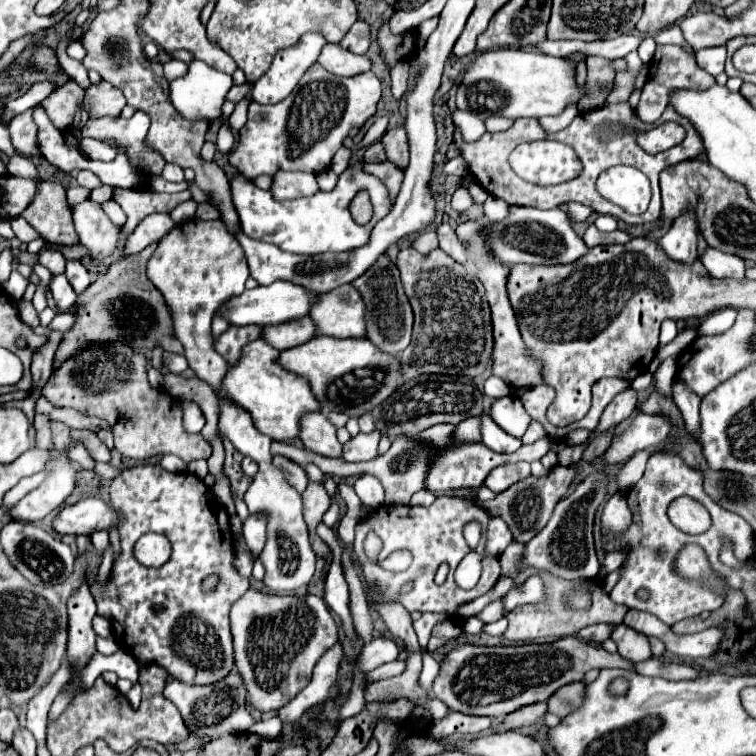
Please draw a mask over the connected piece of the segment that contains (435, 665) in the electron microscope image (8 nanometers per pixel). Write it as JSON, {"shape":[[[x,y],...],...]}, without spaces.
{"shape":[[[426,649],[424,650],[425,654],[423,655],[423,666],[419,677],[419,683],[425,690],[431,690],[434,679],[439,673],[440,665],[433,657],[431,657],[432,653]]]}

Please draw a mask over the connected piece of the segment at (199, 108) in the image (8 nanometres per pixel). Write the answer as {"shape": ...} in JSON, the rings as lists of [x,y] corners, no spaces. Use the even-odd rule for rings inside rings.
{"shape":[[[193,60],[189,64],[189,70],[185,76],[169,82],[169,98],[171,98],[171,104],[175,106],[175,110],[179,110],[179,114],[183,118],[187,118],[187,120],[191,118],[191,122],[201,122],[201,120],[217,122],[223,118],[221,106],[223,106],[225,96],[231,86],[233,86],[233,78],[229,74],[211,68],[201,60]]]}

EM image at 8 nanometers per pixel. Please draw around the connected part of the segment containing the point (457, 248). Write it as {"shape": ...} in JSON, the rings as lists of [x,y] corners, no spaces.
{"shape":[[[439,224],[437,226],[437,238],[439,238],[439,248],[445,250],[451,258],[455,258],[457,262],[465,264],[467,262],[467,254],[465,248],[461,246],[461,242],[457,240],[453,228],[449,224]]]}

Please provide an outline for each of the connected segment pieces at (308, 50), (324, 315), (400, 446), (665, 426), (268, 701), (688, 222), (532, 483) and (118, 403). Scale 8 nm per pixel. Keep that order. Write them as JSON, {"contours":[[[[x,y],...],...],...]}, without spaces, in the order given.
{"contours":[[[[307,32],[295,46],[281,50],[271,68],[255,82],[251,90],[253,100],[259,104],[277,104],[287,98],[305,70],[317,62],[317,56],[325,44],[327,40],[321,32]]],[[[347,284],[327,294],[319,294],[309,312],[317,334],[333,338],[363,338],[363,298]]],[[[395,438],[391,448],[375,458],[375,460],[369,460],[369,462],[359,462],[359,464],[349,464],[349,462],[343,462],[341,458],[327,458],[327,456],[319,456],[311,450],[305,450],[301,446],[293,446],[293,444],[287,444],[287,442],[273,442],[271,444],[271,454],[273,456],[285,456],[285,458],[291,458],[293,462],[297,464],[317,464],[321,468],[323,474],[333,474],[333,476],[339,476],[339,478],[345,478],[345,476],[359,476],[359,474],[375,474],[383,488],[385,488],[385,504],[387,506],[405,506],[409,504],[411,496],[425,488],[423,486],[423,474],[427,474],[427,450],[423,450],[423,446],[419,446],[419,442],[415,442],[415,438]]],[[[637,412],[637,416],[631,420],[631,424],[623,430],[621,436],[613,440],[609,450],[603,454],[605,464],[617,466],[625,464],[637,450],[643,450],[647,446],[659,444],[667,438],[671,430],[671,420],[665,414],[643,414]]],[[[253,588],[231,606],[231,632],[235,664],[247,688],[247,700],[263,714],[293,700],[309,684],[317,660],[339,640],[337,624],[323,598],[313,594],[275,596]]],[[[685,208],[667,234],[661,238],[661,248],[669,254],[669,258],[675,258],[679,262],[693,262],[697,254],[697,236],[699,236],[699,224],[697,214],[691,208]]],[[[557,464],[547,476],[541,476],[541,478],[527,476],[527,478],[515,482],[513,486],[509,486],[507,490],[499,492],[493,500],[487,500],[487,502],[477,500],[477,502],[483,506],[483,510],[489,512],[489,516],[501,516],[507,522],[515,542],[529,542],[549,522],[557,502],[567,494],[575,476],[577,476],[575,466]]],[[[99,346],[99,350],[87,350],[83,358],[67,362],[51,374],[43,396],[59,408],[77,408],[87,416],[99,416],[113,424],[115,448],[133,460],[147,460],[161,454],[175,454],[183,462],[209,458],[211,444],[201,434],[187,434],[183,430],[183,412],[179,402],[169,394],[157,394],[151,390],[145,370],[145,356],[129,346]]]]}

